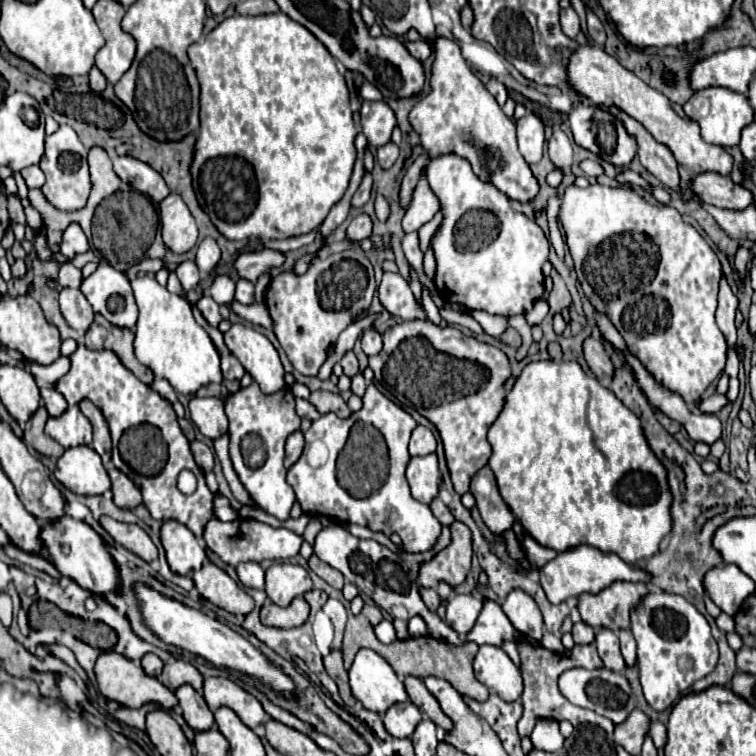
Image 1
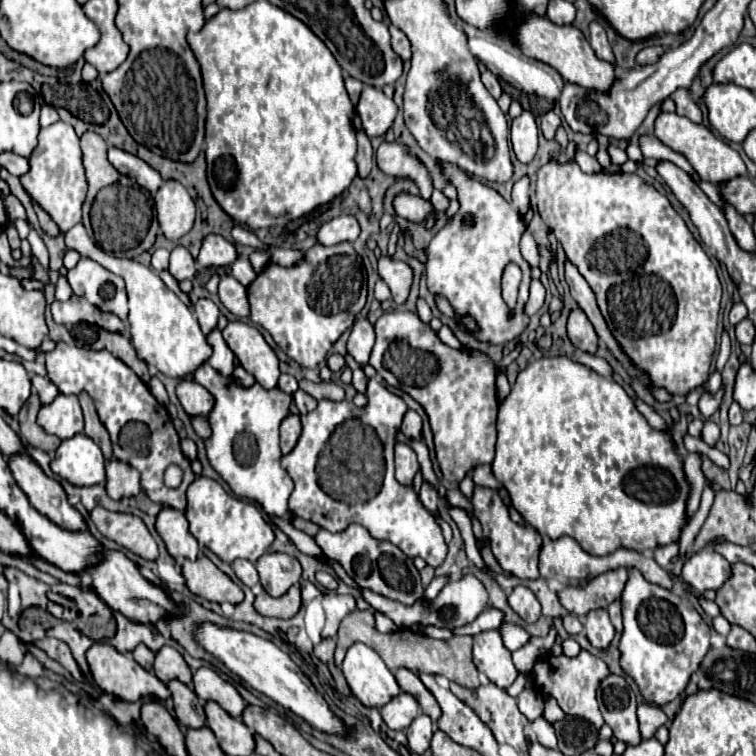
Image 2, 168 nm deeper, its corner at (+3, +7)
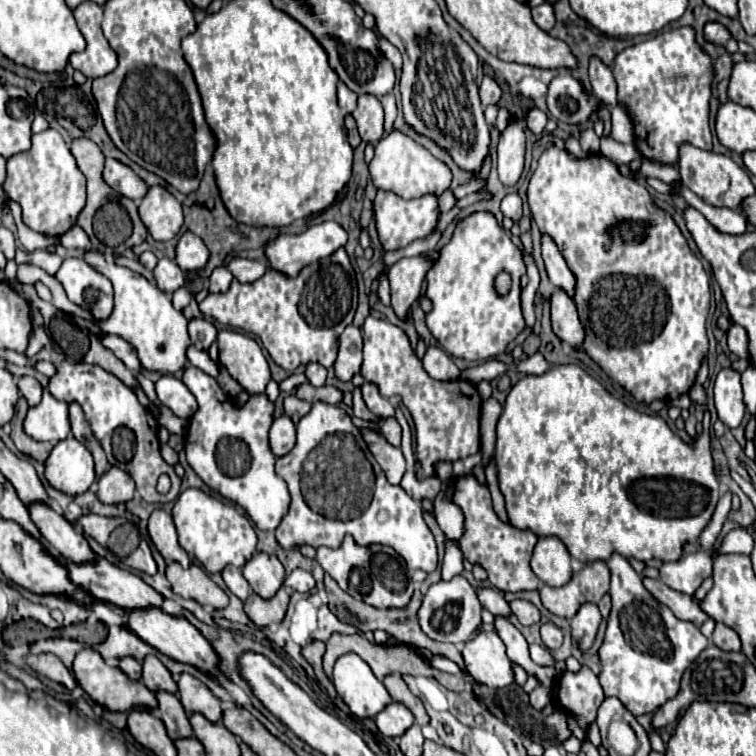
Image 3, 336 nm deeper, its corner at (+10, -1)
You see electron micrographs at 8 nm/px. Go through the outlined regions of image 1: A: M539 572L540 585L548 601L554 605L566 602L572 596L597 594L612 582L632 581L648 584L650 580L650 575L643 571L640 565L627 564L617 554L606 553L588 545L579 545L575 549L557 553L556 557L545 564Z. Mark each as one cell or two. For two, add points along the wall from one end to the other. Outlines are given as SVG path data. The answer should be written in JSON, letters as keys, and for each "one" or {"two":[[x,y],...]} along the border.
{"A":"one"}

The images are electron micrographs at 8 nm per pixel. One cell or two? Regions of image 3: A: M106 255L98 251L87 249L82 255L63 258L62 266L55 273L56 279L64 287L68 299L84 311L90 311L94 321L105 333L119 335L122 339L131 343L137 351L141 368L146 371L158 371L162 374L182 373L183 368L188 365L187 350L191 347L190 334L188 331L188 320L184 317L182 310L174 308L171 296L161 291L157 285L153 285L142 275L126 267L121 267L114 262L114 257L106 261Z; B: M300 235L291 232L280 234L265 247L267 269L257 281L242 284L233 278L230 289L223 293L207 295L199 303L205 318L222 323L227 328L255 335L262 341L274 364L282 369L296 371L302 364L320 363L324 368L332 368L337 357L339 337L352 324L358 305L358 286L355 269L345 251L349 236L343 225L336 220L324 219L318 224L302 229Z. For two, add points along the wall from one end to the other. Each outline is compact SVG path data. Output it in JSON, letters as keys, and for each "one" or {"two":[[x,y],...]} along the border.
{"A":{"two":[[82,255],[91,266],[111,282],[113,290],[113,310],[104,320],[98,322]]},"B":{"two":[[344,248],[340,246],[327,256],[306,264],[293,276],[267,266]]}}

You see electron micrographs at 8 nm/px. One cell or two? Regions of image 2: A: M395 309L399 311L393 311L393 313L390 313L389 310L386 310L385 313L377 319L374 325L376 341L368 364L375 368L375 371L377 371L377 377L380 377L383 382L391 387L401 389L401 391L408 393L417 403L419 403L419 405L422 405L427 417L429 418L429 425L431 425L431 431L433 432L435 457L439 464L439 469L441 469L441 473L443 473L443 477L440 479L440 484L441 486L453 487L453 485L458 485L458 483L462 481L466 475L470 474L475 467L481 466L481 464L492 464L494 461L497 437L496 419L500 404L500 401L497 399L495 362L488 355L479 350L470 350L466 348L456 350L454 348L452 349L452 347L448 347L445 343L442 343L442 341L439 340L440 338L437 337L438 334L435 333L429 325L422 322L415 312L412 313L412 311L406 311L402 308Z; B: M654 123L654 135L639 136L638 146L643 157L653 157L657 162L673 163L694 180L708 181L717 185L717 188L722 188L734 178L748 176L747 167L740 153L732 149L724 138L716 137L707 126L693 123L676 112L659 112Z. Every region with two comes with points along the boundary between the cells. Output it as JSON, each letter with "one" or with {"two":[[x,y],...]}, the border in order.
{"A":"one","B":{"two":[[654,133],[666,146],[678,152],[690,164],[700,179]]}}

